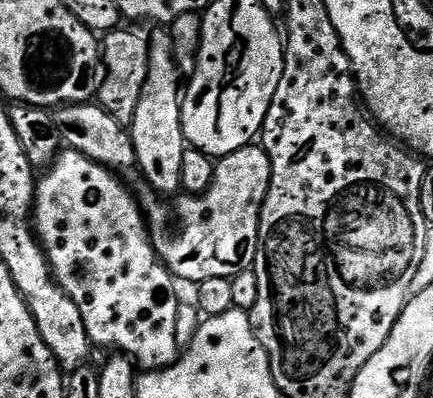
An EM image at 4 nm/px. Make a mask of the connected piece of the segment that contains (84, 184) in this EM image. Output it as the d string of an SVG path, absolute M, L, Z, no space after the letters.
M71 149L61 150L54 164L43 172L36 189L36 206L34 208L34 230L40 244L44 246L44 252L48 263L52 267L52 276L56 278L57 285L78 305L78 313L82 313L82 321L86 321L86 333L93 344L100 347L113 347L113 352L126 355L137 368L144 371L161 371L164 367L170 367L176 362L182 348L178 345L178 337L174 333L178 330L178 309L182 302L182 296L176 292L177 280L168 272L164 263L156 256L156 250L152 244L152 236L148 233L146 216L135 194L131 195L117 176L101 163L90 161L82 153Z

